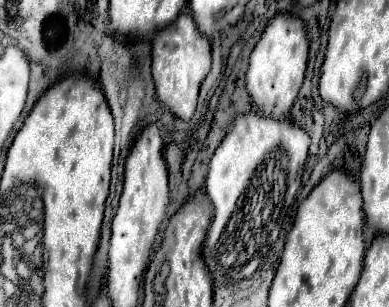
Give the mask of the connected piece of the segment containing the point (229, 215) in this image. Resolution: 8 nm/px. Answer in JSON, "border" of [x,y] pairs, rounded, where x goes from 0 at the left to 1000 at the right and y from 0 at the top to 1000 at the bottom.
{"border":[[[643,358],[602,391],[591,430],[555,482],[530,573],[530,632],[550,671],[550,710],[524,782],[519,834],[555,925],[617,919],[648,899],[648,886],[668,866],[674,840],[715,775],[715,756],[704,749],[730,671],[756,658],[756,638],[771,612],[771,567],[781,560],[792,476],[797,443],[751,391],[689,384],[658,358]]]}

